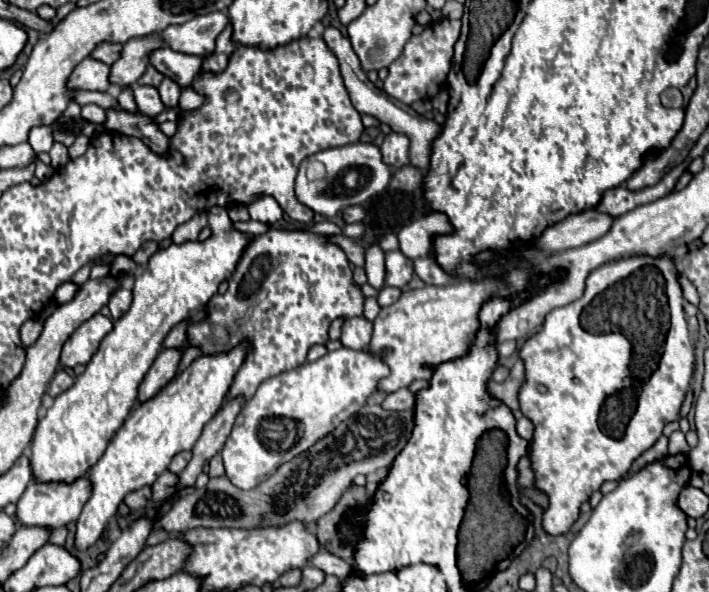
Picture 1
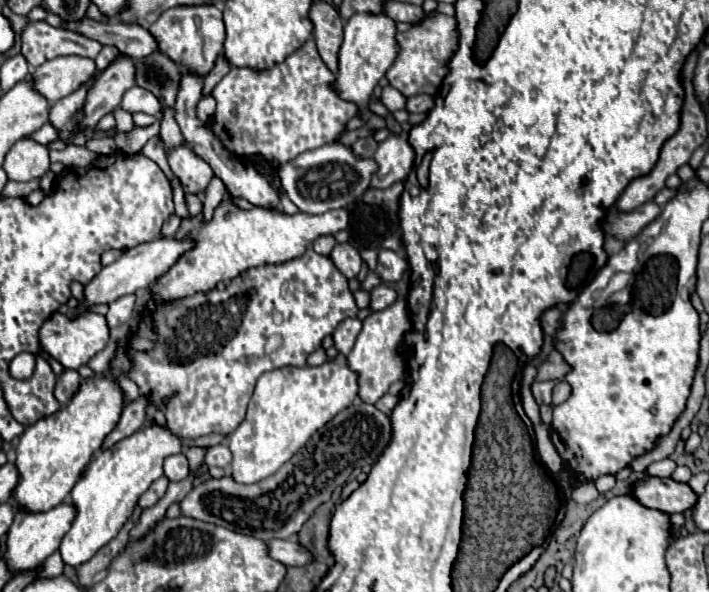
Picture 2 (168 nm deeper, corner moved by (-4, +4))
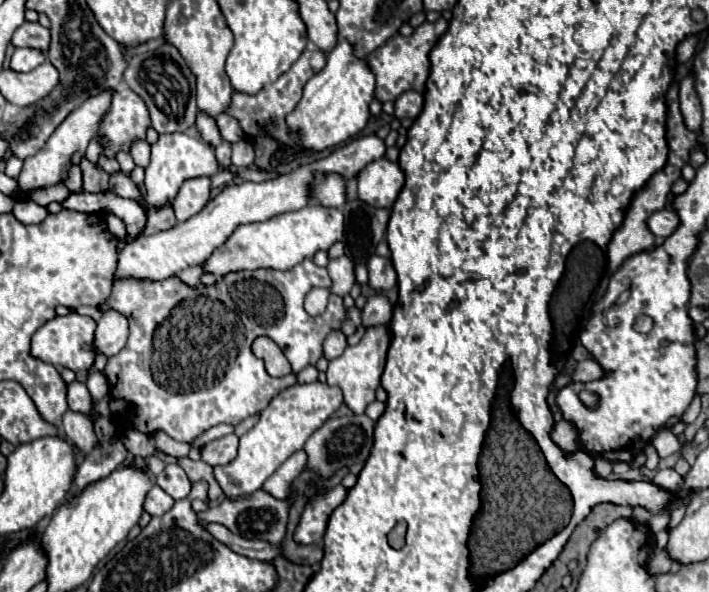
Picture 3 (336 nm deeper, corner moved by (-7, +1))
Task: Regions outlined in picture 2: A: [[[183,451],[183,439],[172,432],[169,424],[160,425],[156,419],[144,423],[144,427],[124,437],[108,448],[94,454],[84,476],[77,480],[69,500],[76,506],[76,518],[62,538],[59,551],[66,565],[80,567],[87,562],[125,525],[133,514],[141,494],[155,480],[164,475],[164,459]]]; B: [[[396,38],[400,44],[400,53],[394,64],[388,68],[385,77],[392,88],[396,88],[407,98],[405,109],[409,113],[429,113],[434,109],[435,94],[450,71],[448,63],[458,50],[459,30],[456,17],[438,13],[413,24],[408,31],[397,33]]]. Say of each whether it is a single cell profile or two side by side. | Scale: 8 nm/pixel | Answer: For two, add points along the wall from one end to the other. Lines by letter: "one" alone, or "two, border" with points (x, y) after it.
A: one
B: two, border (434, 96), (419, 94), (407, 98)

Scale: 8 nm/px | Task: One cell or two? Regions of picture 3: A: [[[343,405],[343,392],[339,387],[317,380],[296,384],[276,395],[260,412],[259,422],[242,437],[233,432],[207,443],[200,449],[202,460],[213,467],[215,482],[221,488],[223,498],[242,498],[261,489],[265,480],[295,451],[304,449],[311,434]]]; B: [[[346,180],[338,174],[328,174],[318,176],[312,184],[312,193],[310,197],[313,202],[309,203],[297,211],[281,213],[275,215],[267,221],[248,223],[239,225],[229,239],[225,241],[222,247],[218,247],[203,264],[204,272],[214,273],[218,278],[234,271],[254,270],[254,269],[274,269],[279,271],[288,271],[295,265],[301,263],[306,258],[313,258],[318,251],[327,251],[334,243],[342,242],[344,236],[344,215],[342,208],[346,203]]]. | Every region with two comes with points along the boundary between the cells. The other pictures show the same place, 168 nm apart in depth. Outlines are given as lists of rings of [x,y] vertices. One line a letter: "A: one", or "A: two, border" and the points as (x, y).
A: two, border (240, 437), (234, 457), (220, 466), (213, 467)
B: two, border (313, 201), (327, 206), (340, 209)

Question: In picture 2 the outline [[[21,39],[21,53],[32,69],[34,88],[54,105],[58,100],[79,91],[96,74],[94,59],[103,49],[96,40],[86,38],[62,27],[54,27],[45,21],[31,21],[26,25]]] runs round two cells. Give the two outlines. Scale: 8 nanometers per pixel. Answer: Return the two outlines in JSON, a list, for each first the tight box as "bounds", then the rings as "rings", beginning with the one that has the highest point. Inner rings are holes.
[{"bounds":[21,21,103,69],"rings":[[[31,21],[26,25],[21,39],[21,53],[31,69],[57,56],[75,55],[95,59],[103,49],[96,40],[86,38],[45,21]]]},{"bounds":[32,55,96,105],"rings":[[[64,55],[47,60],[32,70],[34,88],[54,105],[58,100],[79,91],[96,74],[94,59]]]}]

